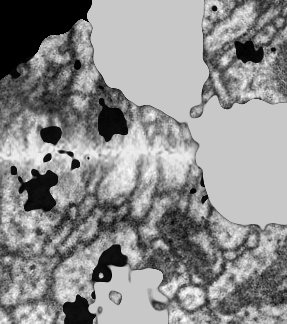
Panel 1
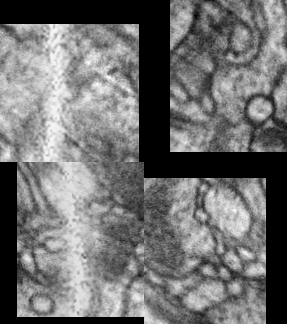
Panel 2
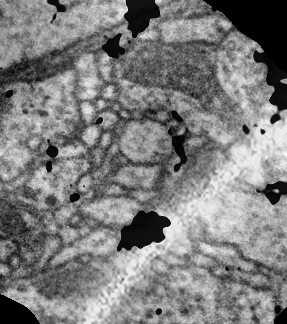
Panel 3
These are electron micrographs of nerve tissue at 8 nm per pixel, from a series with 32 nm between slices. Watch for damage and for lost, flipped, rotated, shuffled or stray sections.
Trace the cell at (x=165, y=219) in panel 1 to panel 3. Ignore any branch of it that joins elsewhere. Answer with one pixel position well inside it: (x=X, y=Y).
(x=183, y=174)

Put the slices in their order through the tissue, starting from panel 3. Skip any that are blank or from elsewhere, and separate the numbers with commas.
3, 1, 2

